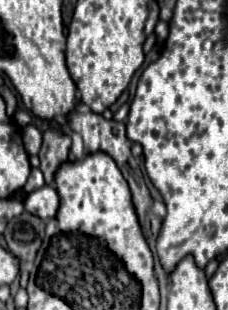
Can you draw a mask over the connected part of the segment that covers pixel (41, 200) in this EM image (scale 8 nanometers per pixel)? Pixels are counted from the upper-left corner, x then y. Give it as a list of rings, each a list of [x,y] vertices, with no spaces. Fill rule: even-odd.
[[[44,186],[26,196],[24,208],[42,220],[50,220],[60,208],[60,196],[54,186]]]

